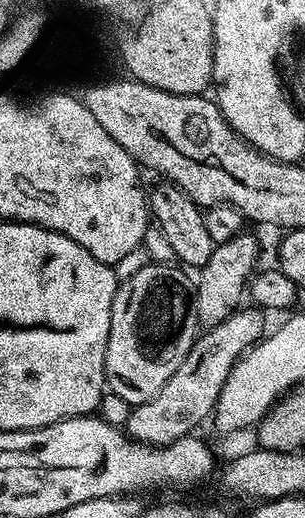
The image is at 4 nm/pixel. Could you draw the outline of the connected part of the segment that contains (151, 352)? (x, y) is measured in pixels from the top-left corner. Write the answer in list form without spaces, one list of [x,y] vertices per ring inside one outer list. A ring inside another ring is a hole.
[[[152,261],[141,273],[120,282],[105,349],[105,383],[110,394],[132,405],[147,403],[161,393],[165,381],[191,352],[201,324],[195,316],[193,283],[186,274],[182,266]]]

